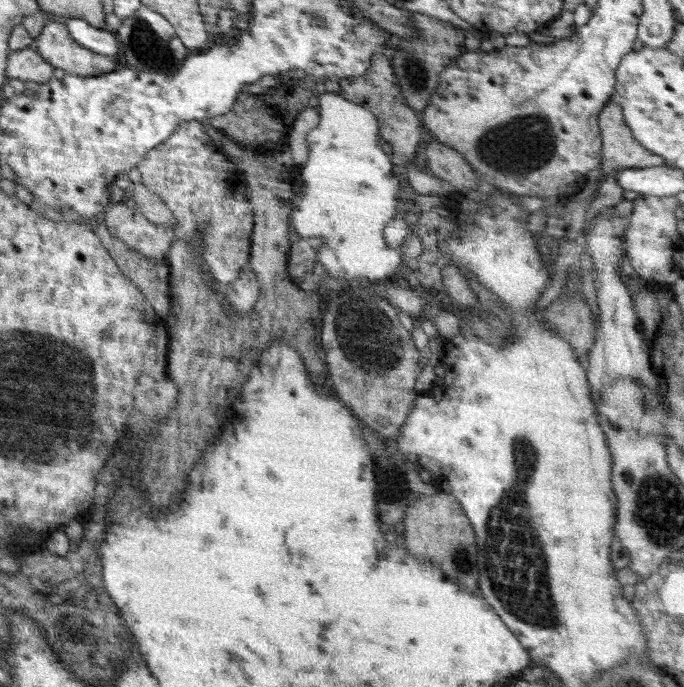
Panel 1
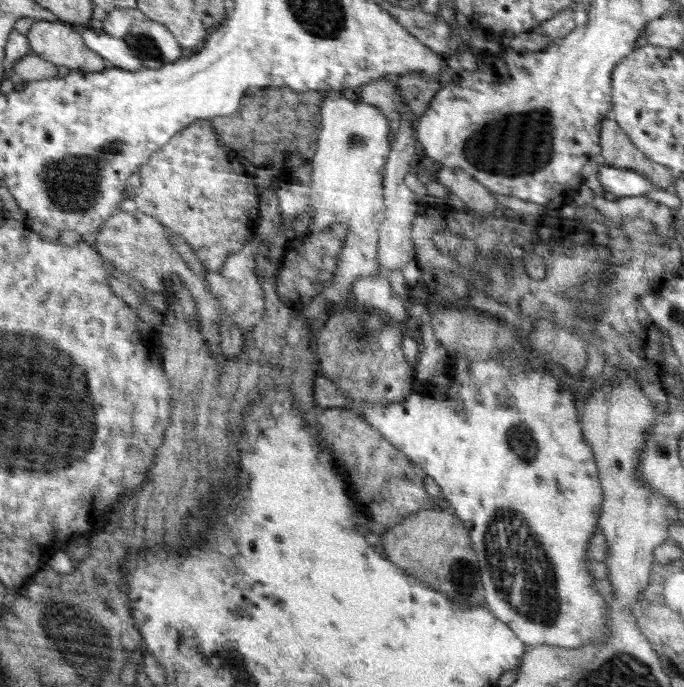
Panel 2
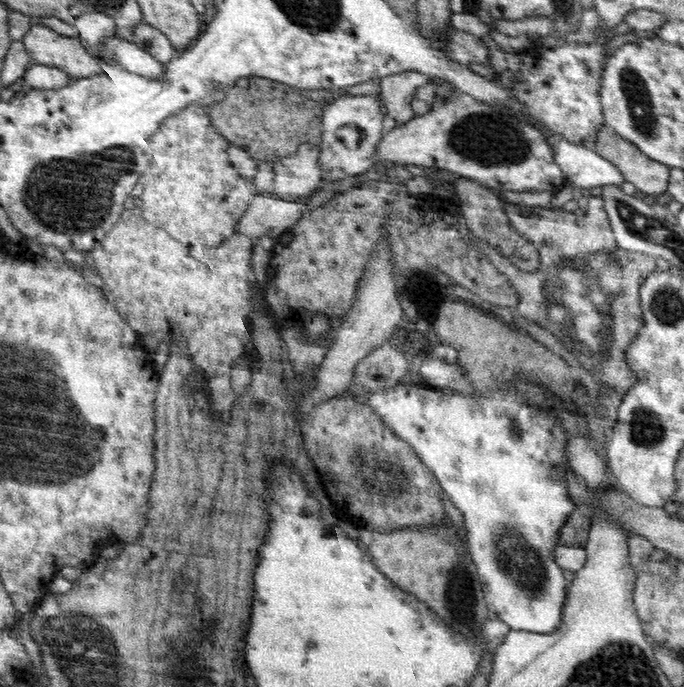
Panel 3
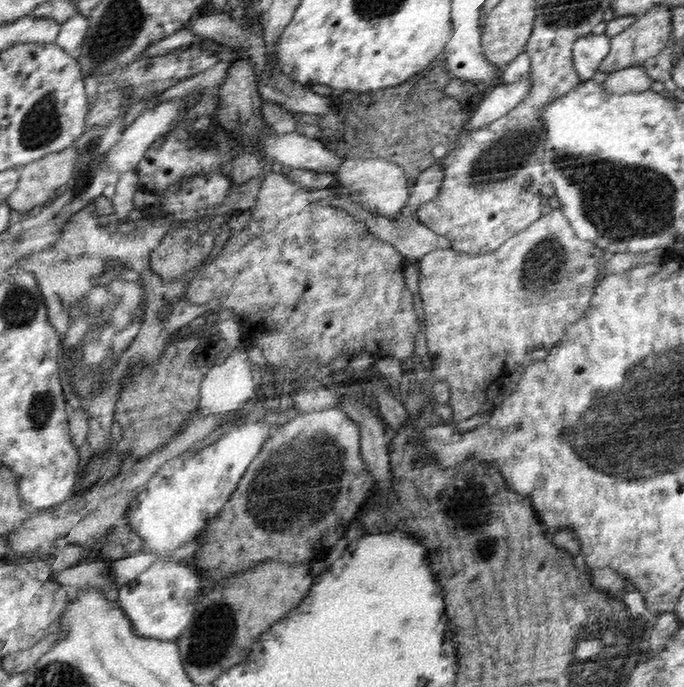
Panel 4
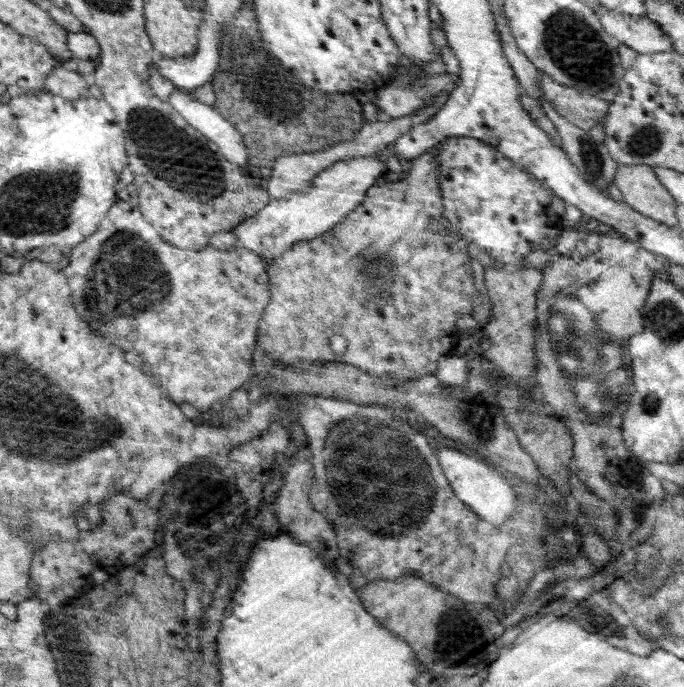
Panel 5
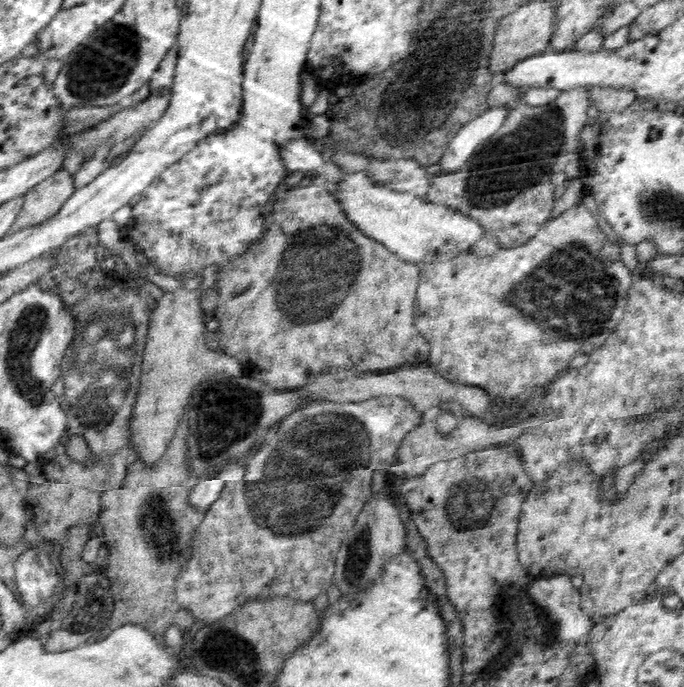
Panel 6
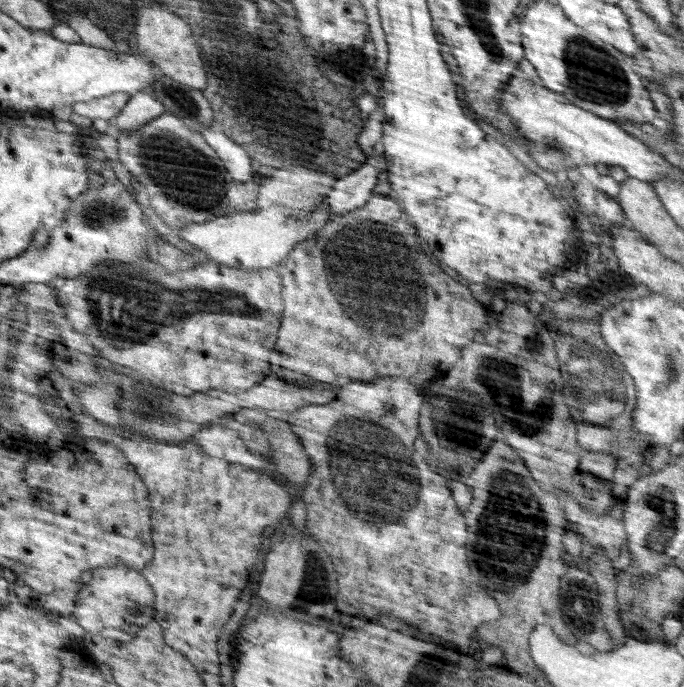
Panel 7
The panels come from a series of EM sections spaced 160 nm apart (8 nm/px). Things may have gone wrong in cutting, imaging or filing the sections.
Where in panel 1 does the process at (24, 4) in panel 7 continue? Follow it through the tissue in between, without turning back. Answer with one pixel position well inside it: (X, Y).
(56, 43)

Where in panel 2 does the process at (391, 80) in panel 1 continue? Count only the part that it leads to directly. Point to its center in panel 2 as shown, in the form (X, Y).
(380, 93)

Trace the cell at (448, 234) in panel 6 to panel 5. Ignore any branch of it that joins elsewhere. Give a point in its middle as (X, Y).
(308, 214)

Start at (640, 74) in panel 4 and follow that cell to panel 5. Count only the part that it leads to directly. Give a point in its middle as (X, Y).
(70, 85)

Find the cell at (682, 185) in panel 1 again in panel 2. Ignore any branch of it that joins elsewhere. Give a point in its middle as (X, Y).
(621, 182)

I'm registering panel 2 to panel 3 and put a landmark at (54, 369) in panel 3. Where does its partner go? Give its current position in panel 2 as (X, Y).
(50, 361)

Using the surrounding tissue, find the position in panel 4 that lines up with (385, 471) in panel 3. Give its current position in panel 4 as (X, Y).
(289, 486)

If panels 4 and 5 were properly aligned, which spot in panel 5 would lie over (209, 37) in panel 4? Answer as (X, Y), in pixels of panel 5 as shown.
(479, 44)

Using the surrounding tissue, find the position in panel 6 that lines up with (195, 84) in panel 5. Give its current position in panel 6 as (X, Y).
(497, 83)

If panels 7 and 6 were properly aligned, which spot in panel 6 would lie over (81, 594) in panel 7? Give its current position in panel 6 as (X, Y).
(593, 595)

